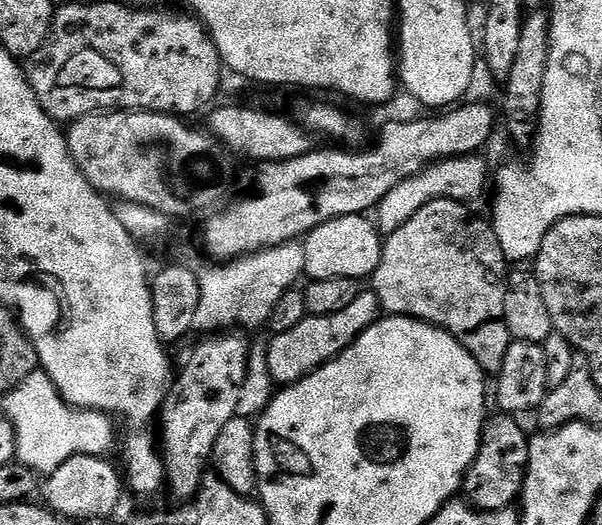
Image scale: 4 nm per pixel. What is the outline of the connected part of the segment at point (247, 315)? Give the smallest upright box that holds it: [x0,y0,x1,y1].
[195,240,305,335]

